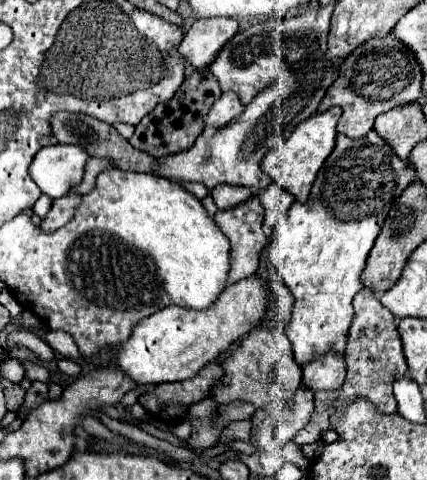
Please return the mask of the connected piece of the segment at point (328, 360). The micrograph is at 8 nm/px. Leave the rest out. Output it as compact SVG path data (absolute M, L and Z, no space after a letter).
M326 354L308 366L302 366L302 386L310 392L336 392L342 388L346 378L344 356Z

